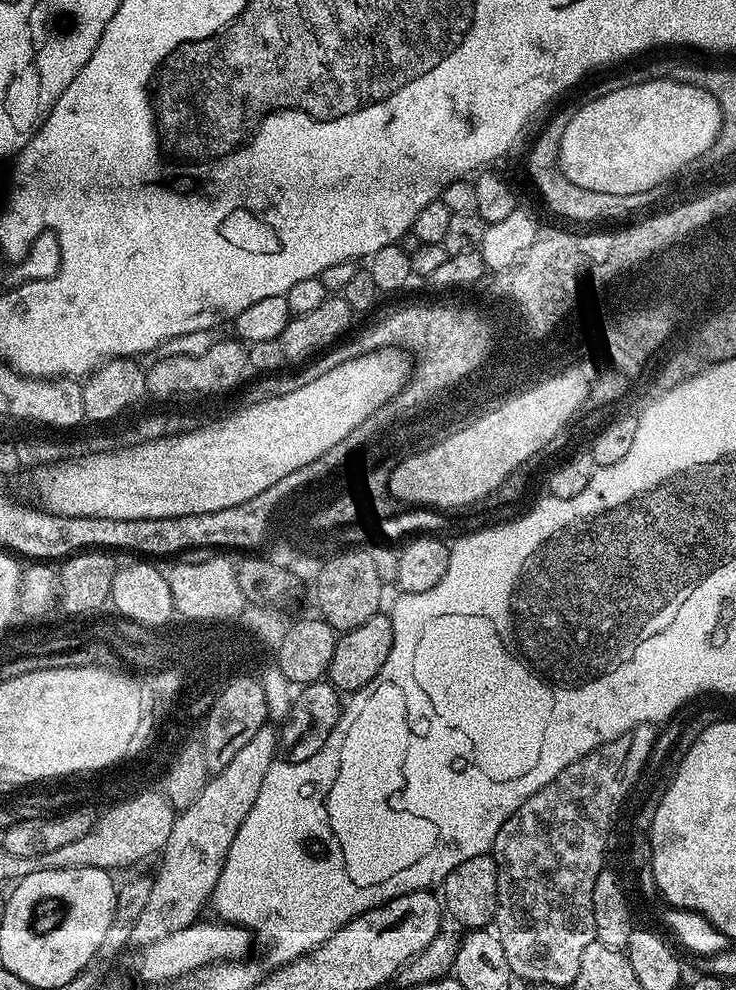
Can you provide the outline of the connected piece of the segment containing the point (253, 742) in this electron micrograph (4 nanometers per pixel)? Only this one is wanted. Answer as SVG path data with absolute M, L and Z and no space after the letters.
M271 723L262 725L258 734L254 734L238 754L234 754L230 766L209 778L202 794L198 794L198 798L194 798L194 802L175 817L170 836L158 856L160 869L152 876L153 889L146 908L134 924L132 940L137 945L166 938L197 923L199 916L196 915L212 897L230 842L234 842L234 834L238 834L242 822L246 822L246 814L250 814L250 806L254 806L258 799L266 770L270 770L272 761L277 759L278 732L272 727Z

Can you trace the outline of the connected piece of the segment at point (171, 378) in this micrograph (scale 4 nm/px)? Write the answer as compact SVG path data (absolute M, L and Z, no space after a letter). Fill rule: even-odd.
M221 338L219 341L217 341L216 344L205 347L201 352L204 352L201 354L201 356L194 356L198 354L188 354L192 356L172 356L169 358L169 360L158 361L157 364L154 365L152 369L149 367L147 371L145 371L145 390L147 395L149 397L157 396L157 398L160 400L168 400L171 398L171 396L216 396L219 394L219 392L230 391L231 388L234 387L235 384L238 383L239 380L243 378L243 376L246 376L246 369L248 366L248 353L246 351L245 345L241 343L241 341L235 338L229 338L229 340L227 340L227 338Z

